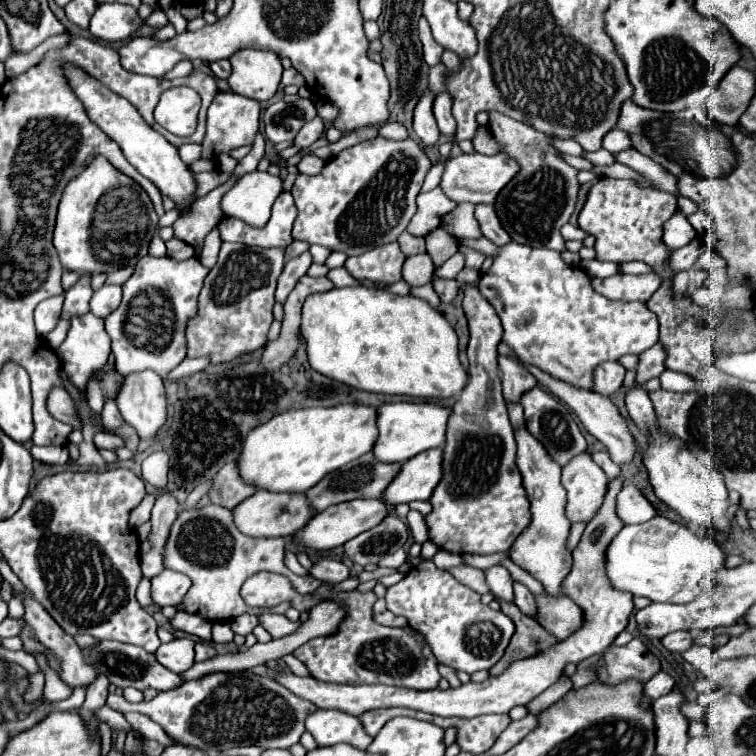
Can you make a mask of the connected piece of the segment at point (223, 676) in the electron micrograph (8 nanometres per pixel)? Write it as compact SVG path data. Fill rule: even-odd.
M249 670L239 672L211 672L207 676L201 676L195 682L185 682L181 688L175 688L173 692L159 692L149 702L131 704L121 694L109 694L107 706L111 706L117 712L139 712L149 716L153 722L157 722L169 738L173 738L177 744L189 744L195 748L201 748L209 754L229 750L233 746L261 746L261 748L291 748L299 742L301 734L305 732L305 718L309 712L317 710L315 704L297 698L291 690L281 686L277 680L257 676Z

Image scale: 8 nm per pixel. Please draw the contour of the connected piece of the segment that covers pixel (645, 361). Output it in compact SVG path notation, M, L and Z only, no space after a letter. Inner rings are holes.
M655 344L653 348L639 354L635 386L641 386L651 378L659 378L663 370L665 370L665 350L661 348L661 344Z

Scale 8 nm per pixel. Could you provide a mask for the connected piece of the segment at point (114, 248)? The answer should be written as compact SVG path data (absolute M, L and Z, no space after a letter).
M97 156L63 190L53 246L65 270L111 274L117 268L135 266L147 254L149 240L157 230L157 218L147 192L133 178L113 168L107 158Z

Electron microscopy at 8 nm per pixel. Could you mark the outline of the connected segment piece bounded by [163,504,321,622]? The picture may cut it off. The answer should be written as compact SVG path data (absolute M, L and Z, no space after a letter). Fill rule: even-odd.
M209 504L201 510L181 512L171 526L169 540L163 548L163 564L169 570L187 574L193 584L181 604L177 604L175 608L213 622L227 622L241 614L261 614L263 610L243 604L243 598L239 596L241 584L261 570L287 576L299 594L315 592L315 588L321 584L319 580L315 580L313 576L297 576L285 566L283 544L283 538L251 538L241 534L233 524L233 512L217 504Z

